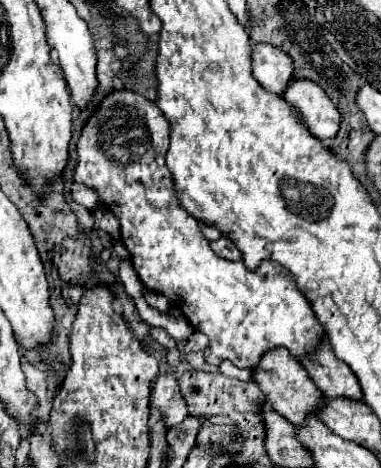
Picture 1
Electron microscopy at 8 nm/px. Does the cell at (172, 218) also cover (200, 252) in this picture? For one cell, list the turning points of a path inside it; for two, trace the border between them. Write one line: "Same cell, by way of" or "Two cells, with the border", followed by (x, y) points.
Same cell, by way of (195, 242)

